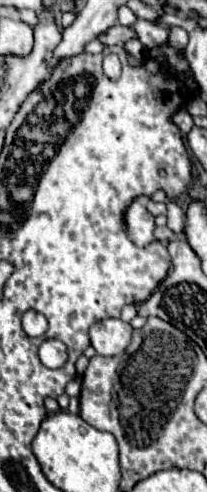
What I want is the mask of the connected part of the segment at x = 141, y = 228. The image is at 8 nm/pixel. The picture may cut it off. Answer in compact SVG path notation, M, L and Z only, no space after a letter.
M132 200L124 214L124 230L136 246L146 246L154 242L154 216L138 200Z

